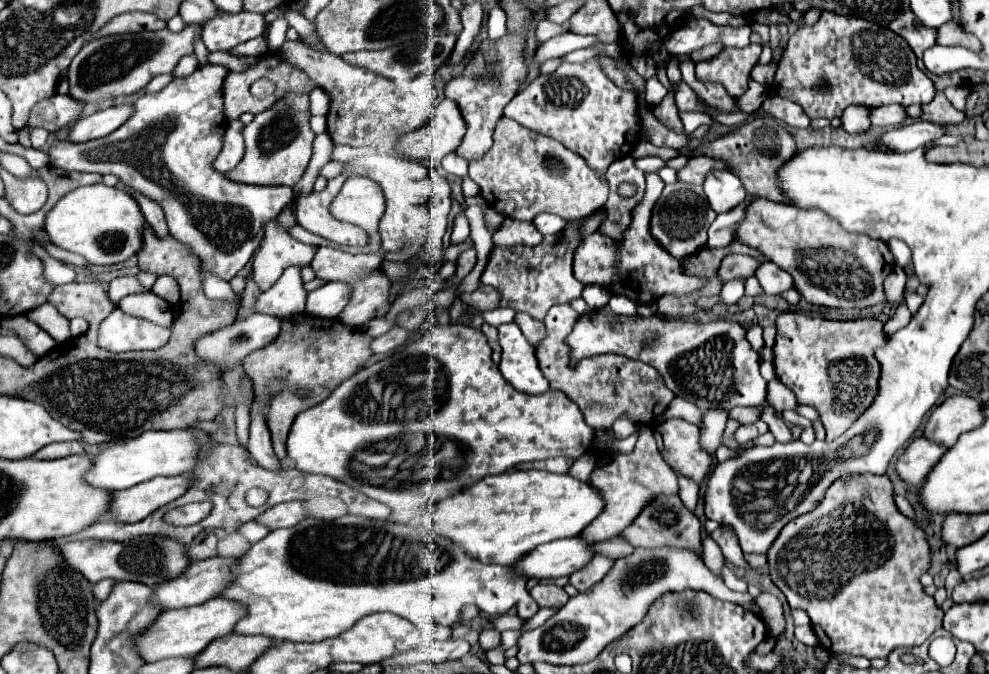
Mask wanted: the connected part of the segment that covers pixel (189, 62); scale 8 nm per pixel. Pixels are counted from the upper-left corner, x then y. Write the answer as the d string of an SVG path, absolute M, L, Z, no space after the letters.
M187 54L187 56L183 56L183 60L179 60L179 64L177 64L177 68L173 70L173 74L175 74L175 76L187 76L187 74L193 74L195 68L197 68L197 58L195 58L195 54Z

